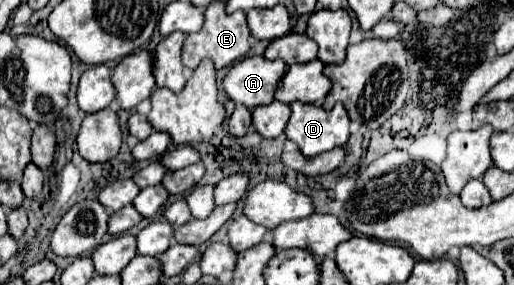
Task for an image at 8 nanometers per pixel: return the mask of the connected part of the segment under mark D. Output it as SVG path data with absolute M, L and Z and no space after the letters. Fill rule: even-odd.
M297 101L297 103L291 103L291 119L285 129L285 135L287 135L287 139L297 143L299 151L305 157L315 157L319 153L331 151L333 147L345 145L345 141L349 137L349 117L347 117L347 111L341 103L337 103L331 111L325 111L323 107L317 107L313 103L299 103Z

